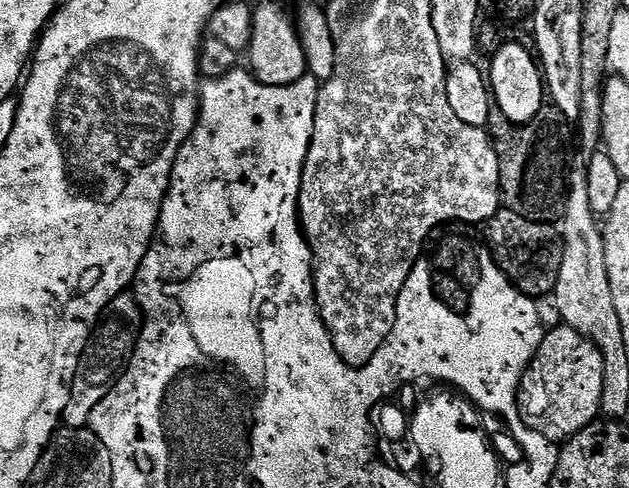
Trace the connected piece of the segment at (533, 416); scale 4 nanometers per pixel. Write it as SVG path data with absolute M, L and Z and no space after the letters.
M562 325L552 326L548 330L545 341L531 358L526 373L519 387L520 417L537 433L552 441L566 441L572 439L581 429L596 422L601 415L601 389L605 385L605 361L601 361L601 353L593 341L589 341L577 329Z

